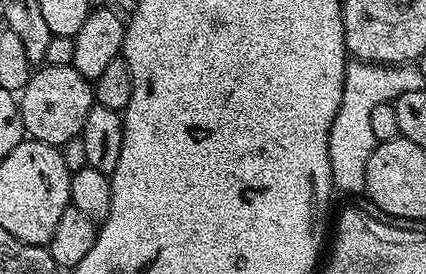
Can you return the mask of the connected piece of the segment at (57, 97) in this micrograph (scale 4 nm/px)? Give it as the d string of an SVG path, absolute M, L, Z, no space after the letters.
M41 65L19 92L19 106L26 136L59 149L67 141L80 136L87 121L87 113L91 113L95 106L93 83L84 79L73 66Z

